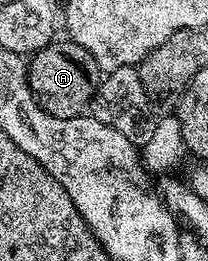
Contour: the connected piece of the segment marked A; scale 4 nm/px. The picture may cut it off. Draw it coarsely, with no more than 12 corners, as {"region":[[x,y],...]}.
{"region":[[70,39],[28,60],[31,91],[65,120],[86,112],[101,72]]}

